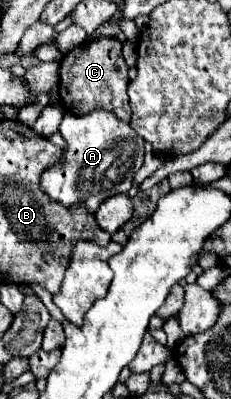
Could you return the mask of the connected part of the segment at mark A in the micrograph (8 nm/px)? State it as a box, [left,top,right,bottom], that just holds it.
[40,109,144,213]

